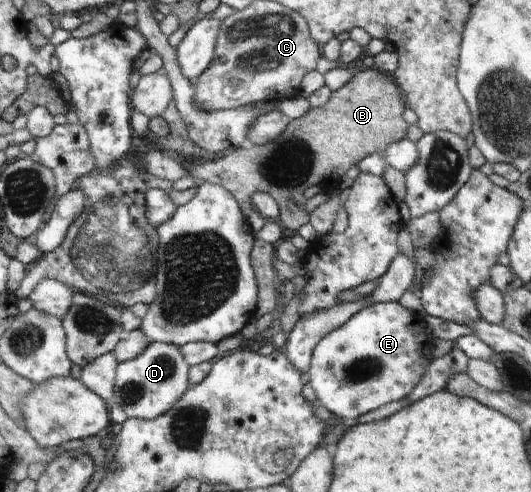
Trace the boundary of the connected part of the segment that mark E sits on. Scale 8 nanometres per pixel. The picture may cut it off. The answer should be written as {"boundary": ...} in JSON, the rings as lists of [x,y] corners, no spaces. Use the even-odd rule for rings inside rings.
{"boundary":[[[386,302],[362,308],[340,328],[324,336],[314,348],[310,368],[305,376],[316,398],[326,406],[328,412],[344,420],[354,420],[371,410],[408,396],[422,380],[430,360],[432,336],[424,330],[424,314],[410,312],[399,302]]]}

